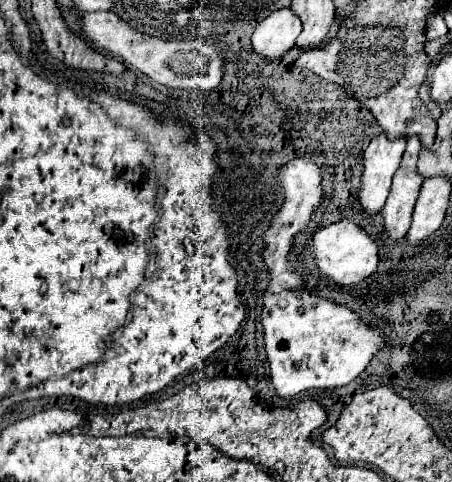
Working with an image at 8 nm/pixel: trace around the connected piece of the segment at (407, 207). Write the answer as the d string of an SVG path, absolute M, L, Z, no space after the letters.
M411 136L407 140L407 148L405 148L401 166L393 176L393 186L391 186L389 198L385 202L385 208L381 210L383 222L385 222L385 232L393 240L401 240L411 226L413 206L417 202L417 194L423 184L423 176L419 176L419 172L417 172L419 150L421 150L419 138Z

